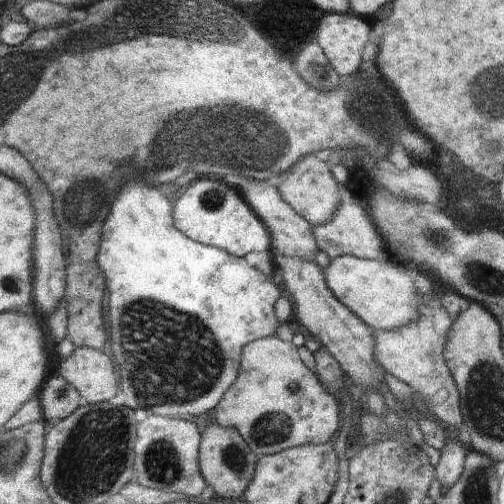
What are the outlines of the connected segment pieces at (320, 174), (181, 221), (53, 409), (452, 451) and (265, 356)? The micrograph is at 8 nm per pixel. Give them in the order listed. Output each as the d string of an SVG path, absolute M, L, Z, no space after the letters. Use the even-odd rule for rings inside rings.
M316 154L307 155L302 158L297 164L289 168L289 171L285 171L284 180L278 184L278 194L290 204L290 208L299 214L311 224L311 226L316 226L316 224L326 224L336 208L340 206L340 186L336 184L336 180L332 178L332 174L328 172L328 166L326 162L318 160Z
M200 178L192 182L174 204L174 220L174 226L178 226L178 230L186 232L190 238L208 246L228 250L234 256L245 257L250 250L264 252L266 248L270 248L271 236L268 236L264 224L254 216L241 189L231 187L221 180Z
M55 375L43 390L43 410L47 420L64 420L85 404L82 393L62 375Z
M449 440L441 450L440 460L435 467L435 477L438 478L444 490L449 489L464 470L464 458L467 448L459 440Z
M266 336L246 344L242 356L242 370L236 384L226 392L224 400L215 408L217 422L226 428L237 428L258 455L270 455L302 445L324 444L338 430L338 404L325 391L317 375L306 368L294 343L284 342L276 336Z

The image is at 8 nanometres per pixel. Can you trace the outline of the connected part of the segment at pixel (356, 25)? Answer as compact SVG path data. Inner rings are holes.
M352 13L324 14L317 31L317 43L342 78L360 70L370 47L368 38L374 38L370 28Z

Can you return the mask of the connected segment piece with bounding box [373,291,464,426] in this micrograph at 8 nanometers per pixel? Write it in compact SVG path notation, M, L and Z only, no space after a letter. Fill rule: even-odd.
M436 291L432 294L420 294L422 304L420 304L420 318L412 320L406 326L394 328L394 330L376 330L374 331L374 358L376 362L383 367L386 372L399 378L400 382L408 384L411 390L420 396L424 402L424 408L428 408L437 421L444 422L448 426L456 426L462 422L463 416L460 416L461 393L457 383L452 378L446 361L444 360L444 348L446 340L452 328L452 320L448 312L444 310L440 296ZM446 389L448 396L444 402L438 404L429 403L429 399L439 390Z

